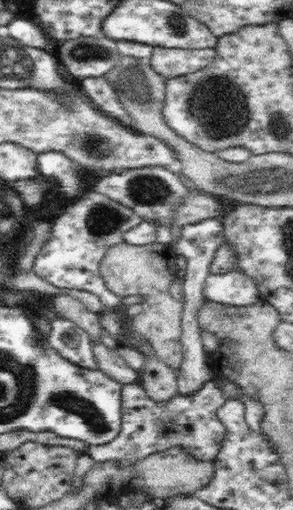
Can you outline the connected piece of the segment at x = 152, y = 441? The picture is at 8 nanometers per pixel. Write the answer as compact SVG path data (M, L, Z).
M214 381L208 382L203 390L191 398L177 395L163 404L150 401L141 383L124 384L120 434L108 444L89 447L85 453L95 463L112 463L118 469L126 469L144 461L150 454L164 452L172 446L181 446L190 449L196 459L213 462L226 438L226 426L220 421L218 409L227 400Z

